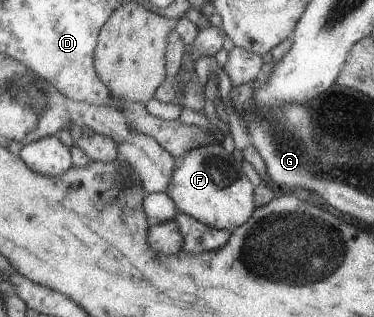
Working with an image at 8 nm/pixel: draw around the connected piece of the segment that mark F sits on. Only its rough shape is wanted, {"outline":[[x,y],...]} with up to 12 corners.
{"outline":[[215,142],[175,163],[176,211],[231,233],[256,210],[241,163]]}

